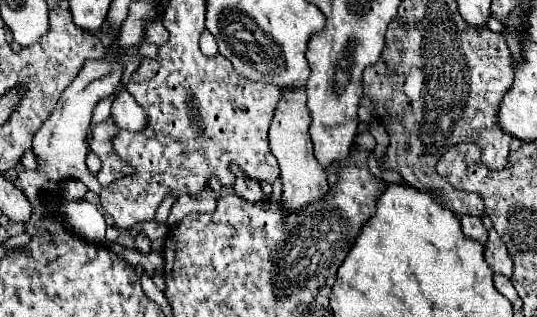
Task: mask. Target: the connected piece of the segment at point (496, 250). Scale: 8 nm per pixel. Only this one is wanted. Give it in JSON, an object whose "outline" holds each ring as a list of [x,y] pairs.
{"outline":[[[495,228],[489,230],[489,242],[485,246],[485,260],[493,268],[495,274],[503,274],[503,276],[511,278],[513,262],[511,262],[511,256],[509,256],[509,252],[507,252],[507,248]]]}

